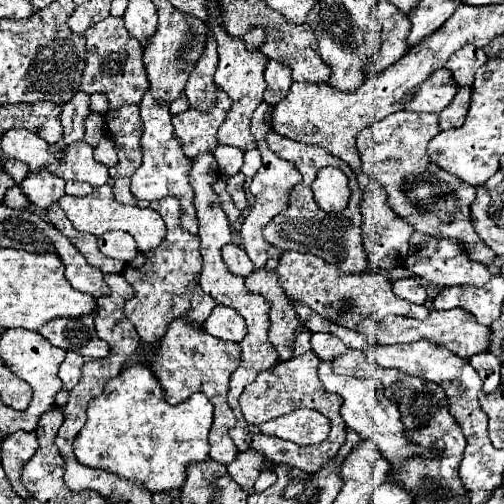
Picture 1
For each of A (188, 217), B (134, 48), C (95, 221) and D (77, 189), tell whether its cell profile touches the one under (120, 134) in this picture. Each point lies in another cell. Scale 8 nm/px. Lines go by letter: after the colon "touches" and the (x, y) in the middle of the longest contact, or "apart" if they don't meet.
A: touches (142, 154)
B: touches (124, 105)
C: touches (116, 199)
D: apart

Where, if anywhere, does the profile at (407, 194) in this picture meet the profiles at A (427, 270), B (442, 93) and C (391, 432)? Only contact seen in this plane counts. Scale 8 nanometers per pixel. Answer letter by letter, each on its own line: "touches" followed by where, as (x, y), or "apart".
A: touches (453, 241)
B: touches (421, 112)
C: apart

